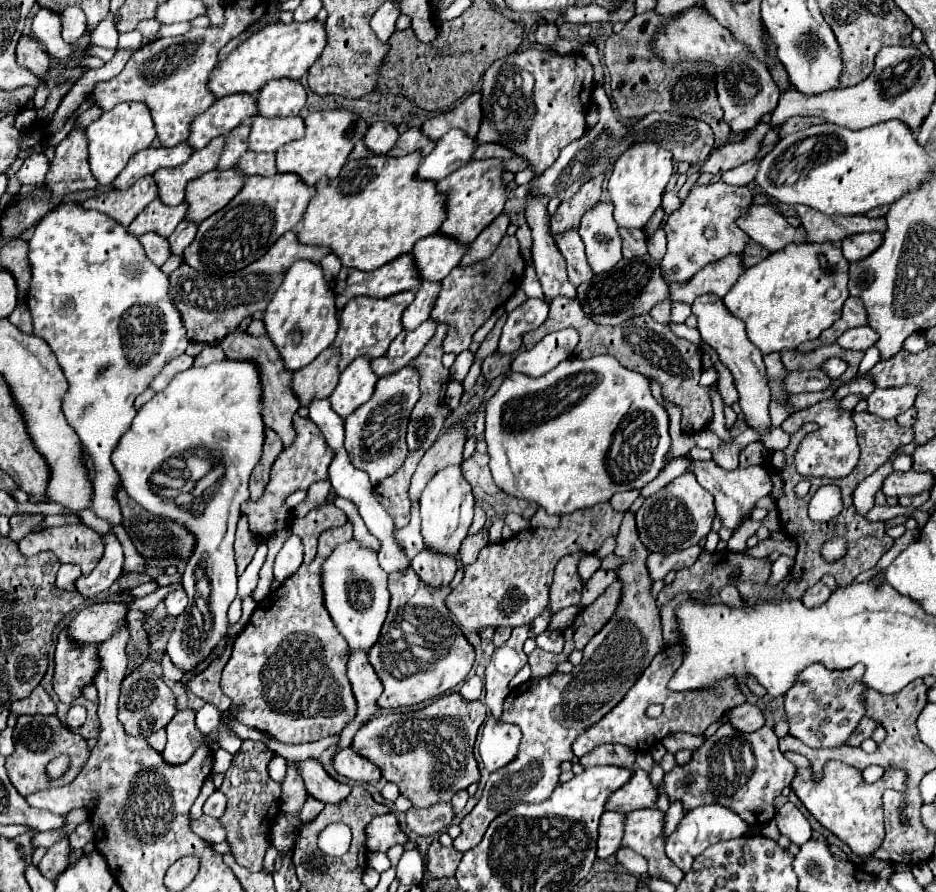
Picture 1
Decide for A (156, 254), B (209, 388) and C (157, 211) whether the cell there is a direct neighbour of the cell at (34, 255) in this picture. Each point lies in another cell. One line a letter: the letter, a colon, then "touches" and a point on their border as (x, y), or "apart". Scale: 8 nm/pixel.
A: touches (146, 254)
B: touches (115, 448)
C: touches (131, 233)

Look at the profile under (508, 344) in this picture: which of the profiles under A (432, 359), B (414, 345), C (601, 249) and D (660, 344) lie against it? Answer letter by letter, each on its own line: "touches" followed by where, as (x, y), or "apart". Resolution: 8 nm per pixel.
A: apart
B: apart
C: apart
D: touches (537, 327)

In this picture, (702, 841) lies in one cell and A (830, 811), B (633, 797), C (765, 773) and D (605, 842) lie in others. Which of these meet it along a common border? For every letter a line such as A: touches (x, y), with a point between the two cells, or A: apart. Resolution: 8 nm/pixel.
A: apart
B: apart
C: touches (725, 806)
D: apart

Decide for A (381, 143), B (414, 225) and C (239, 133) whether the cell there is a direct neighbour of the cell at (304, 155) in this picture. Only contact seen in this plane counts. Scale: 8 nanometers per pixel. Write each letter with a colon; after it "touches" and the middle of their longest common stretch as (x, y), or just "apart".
A: touches (367, 132)
B: touches (329, 177)
C: apart

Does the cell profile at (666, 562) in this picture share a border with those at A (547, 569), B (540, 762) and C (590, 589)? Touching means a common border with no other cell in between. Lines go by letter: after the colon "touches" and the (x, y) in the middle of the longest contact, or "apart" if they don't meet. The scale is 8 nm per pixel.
A: apart
B: touches (647, 569)
C: apart

